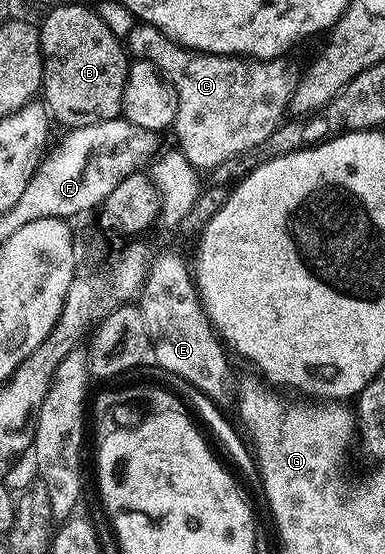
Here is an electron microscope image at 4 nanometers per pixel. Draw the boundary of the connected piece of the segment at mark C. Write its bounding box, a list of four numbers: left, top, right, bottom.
[127,21,295,169]

